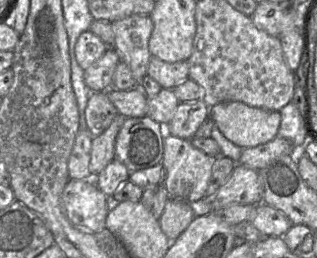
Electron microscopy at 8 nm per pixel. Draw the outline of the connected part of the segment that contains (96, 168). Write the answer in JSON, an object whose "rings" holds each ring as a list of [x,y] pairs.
{"rings":[[[118,114],[110,126],[99,136],[92,139],[89,169],[91,176],[98,175],[115,159],[115,142],[117,134],[126,117]]]}

